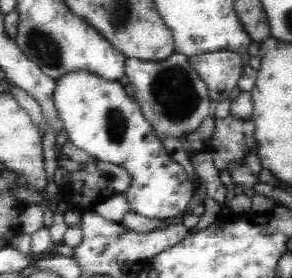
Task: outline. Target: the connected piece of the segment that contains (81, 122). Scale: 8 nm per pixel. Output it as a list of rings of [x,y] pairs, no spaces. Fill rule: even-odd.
[[[69,73],[56,80],[54,89],[54,106],[62,121],[62,126],[69,136],[68,141],[79,149],[86,151],[99,161],[108,161],[121,166],[129,172],[131,185],[125,189],[129,209],[149,219],[163,220],[183,214],[185,207],[194,195],[194,187],[178,162],[167,155],[161,139],[153,134],[152,125],[140,110],[139,104],[131,98],[118,81],[105,81],[93,73]]]

